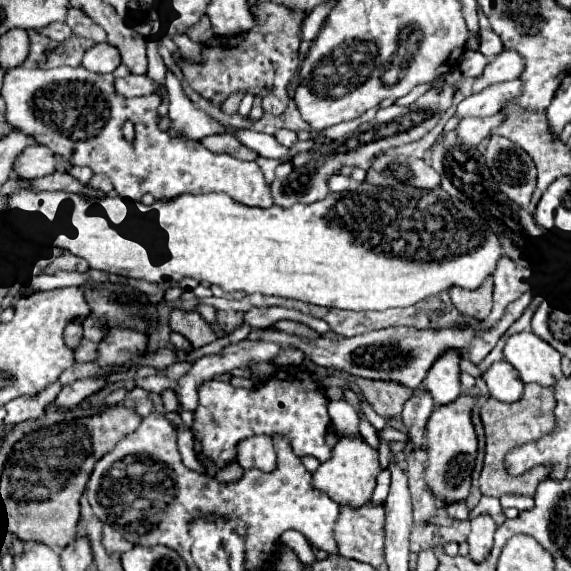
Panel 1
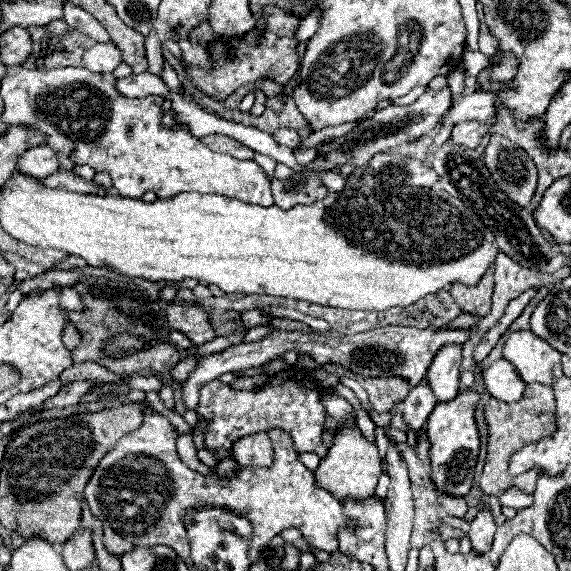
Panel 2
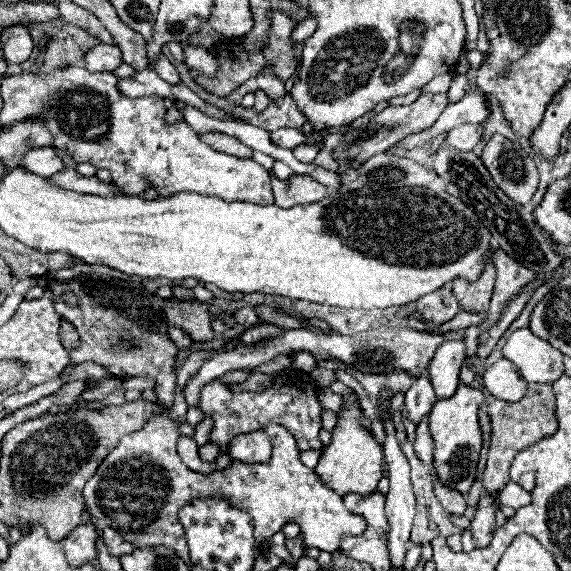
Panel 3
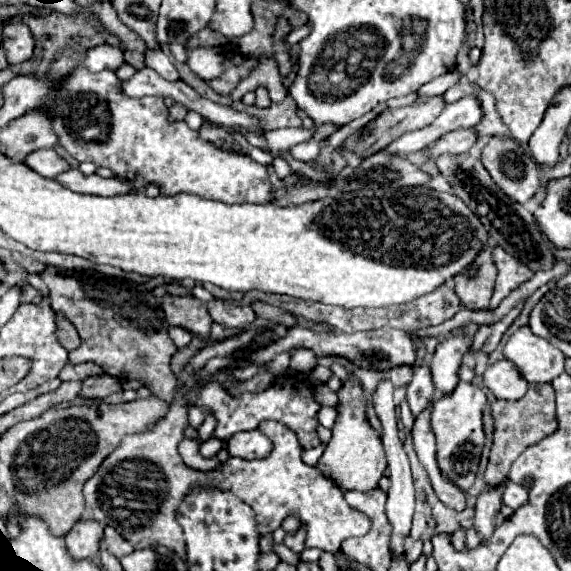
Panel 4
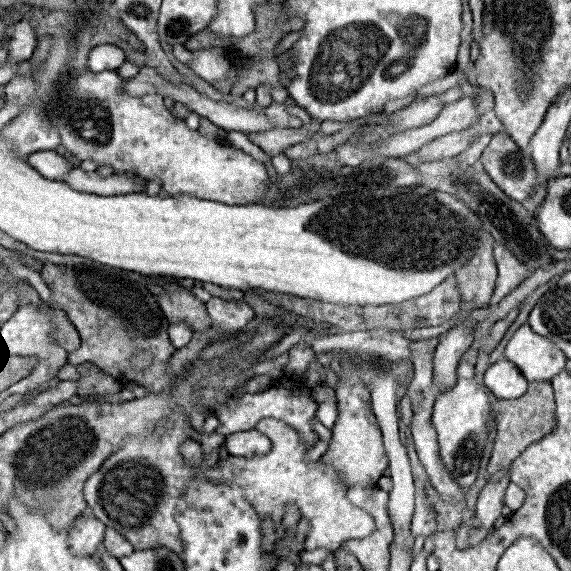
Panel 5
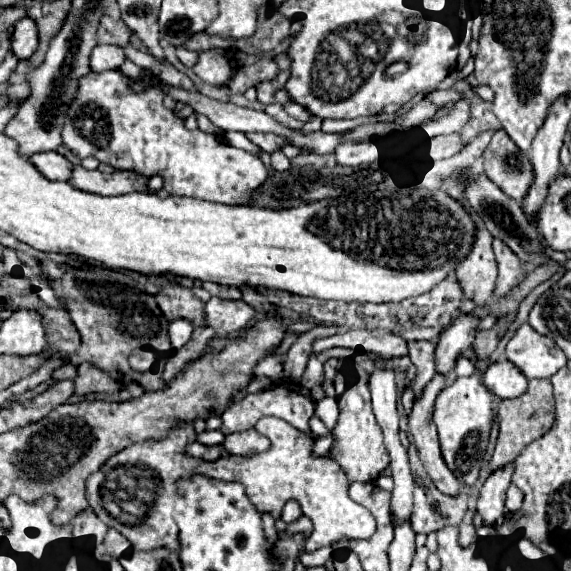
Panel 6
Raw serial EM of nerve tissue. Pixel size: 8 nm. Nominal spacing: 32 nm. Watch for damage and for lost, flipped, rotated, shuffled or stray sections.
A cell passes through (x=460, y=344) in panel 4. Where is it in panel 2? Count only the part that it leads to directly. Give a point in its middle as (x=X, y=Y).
(x=444, y=377)

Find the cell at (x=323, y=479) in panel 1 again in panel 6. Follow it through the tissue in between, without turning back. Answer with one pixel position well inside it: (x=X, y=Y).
(x=360, y=448)

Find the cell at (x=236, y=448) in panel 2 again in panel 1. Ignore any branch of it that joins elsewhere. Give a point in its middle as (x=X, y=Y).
(x=258, y=452)

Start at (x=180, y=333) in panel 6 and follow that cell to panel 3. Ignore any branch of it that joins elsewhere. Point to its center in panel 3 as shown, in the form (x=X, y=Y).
(x=177, y=335)

